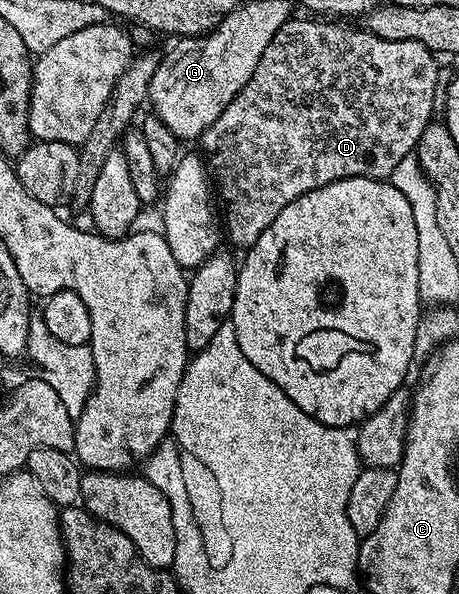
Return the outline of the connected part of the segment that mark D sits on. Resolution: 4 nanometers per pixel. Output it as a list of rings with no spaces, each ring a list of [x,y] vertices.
[[[307,19],[311,20],[286,20],[273,34],[253,78],[201,137],[201,152],[221,205],[226,239],[228,236],[240,250],[251,248],[269,230],[273,218],[301,194],[345,178],[390,178],[397,162],[418,148],[421,134],[434,117],[435,83],[439,80],[436,53],[421,42],[389,42],[359,26],[346,28],[343,22]]]

